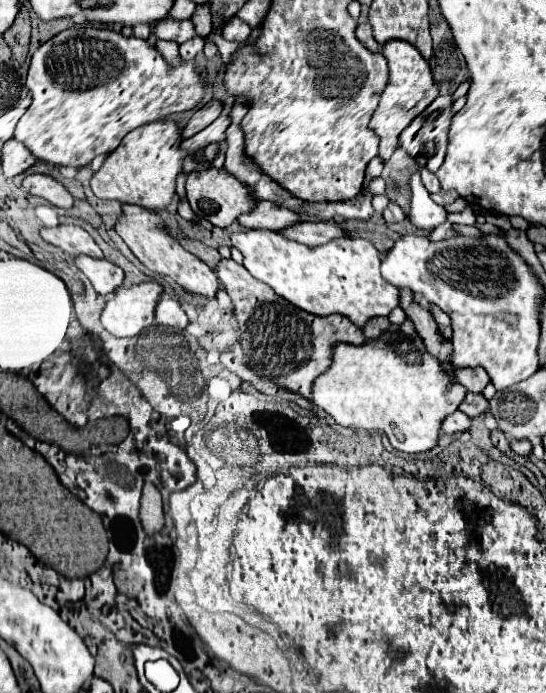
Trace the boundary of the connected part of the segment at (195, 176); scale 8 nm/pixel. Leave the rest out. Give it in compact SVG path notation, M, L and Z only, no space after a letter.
M207 168L201 172L191 172L187 176L187 200L197 216L209 220L217 228L231 226L241 214L251 212L251 208L255 208L255 202L257 202L257 198L253 196L253 190L247 184L239 182L225 168L221 170Z

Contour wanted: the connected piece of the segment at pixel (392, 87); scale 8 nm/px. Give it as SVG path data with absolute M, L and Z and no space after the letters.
M391 40L383 46L383 54L389 62L389 84L381 94L381 102L369 122L369 128L375 130L381 140L379 158L387 162L399 146L399 134L403 128L407 128L407 124L411 124L411 120L415 120L415 116L419 116L439 96L439 86L433 80L429 62L411 44L403 40Z

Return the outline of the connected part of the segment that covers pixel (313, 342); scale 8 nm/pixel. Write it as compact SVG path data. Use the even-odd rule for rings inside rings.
M221 260L217 266L217 276L225 284L235 304L235 318L241 334L247 340L245 352L251 352L247 354L247 364L263 376L269 376L277 386L289 388L299 396L311 396L311 384L315 382L315 376L323 374L327 366L331 366L331 348L335 348L335 344L367 342L363 330L351 324L345 316L333 314L321 318L307 314L277 296L267 284L255 280L241 264L233 260Z

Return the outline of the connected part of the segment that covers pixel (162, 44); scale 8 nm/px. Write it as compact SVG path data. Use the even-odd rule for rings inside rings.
M157 40L155 46L157 46L157 50L163 54L163 58L165 58L169 64L173 64L173 66L181 64L181 58L179 58L179 44L177 44L177 42Z

